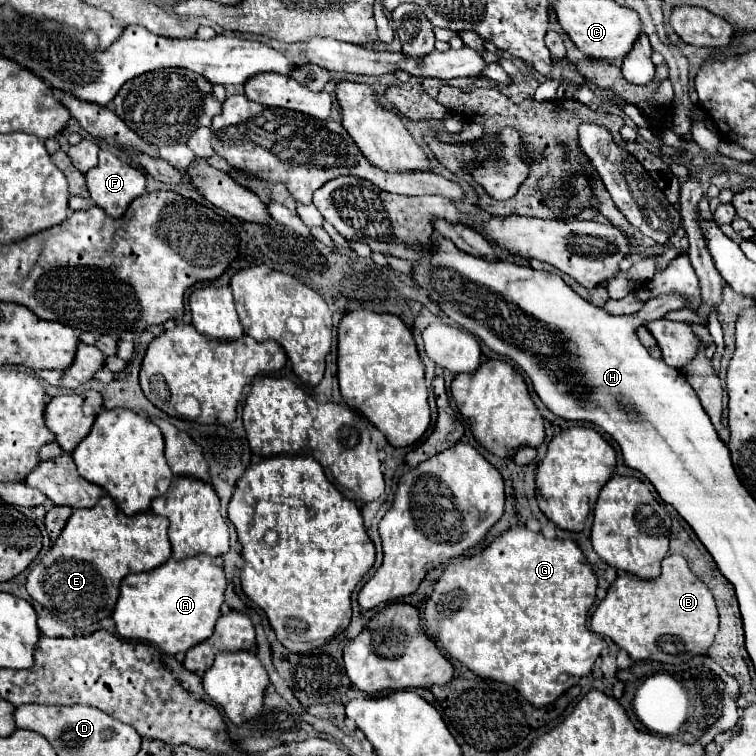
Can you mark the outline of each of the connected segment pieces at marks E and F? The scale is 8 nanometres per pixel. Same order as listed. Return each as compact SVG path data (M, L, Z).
M103 495L95 507L73 511L59 539L29 573L25 583L27 593L59 621L85 629L113 613L119 583L125 575L151 571L169 561L171 543L167 529L167 517L155 513L129 517L117 509L109 495Z
M107 149L99 151L99 165L89 169L85 177L95 205L115 219L125 213L133 199L145 193L145 175Z

